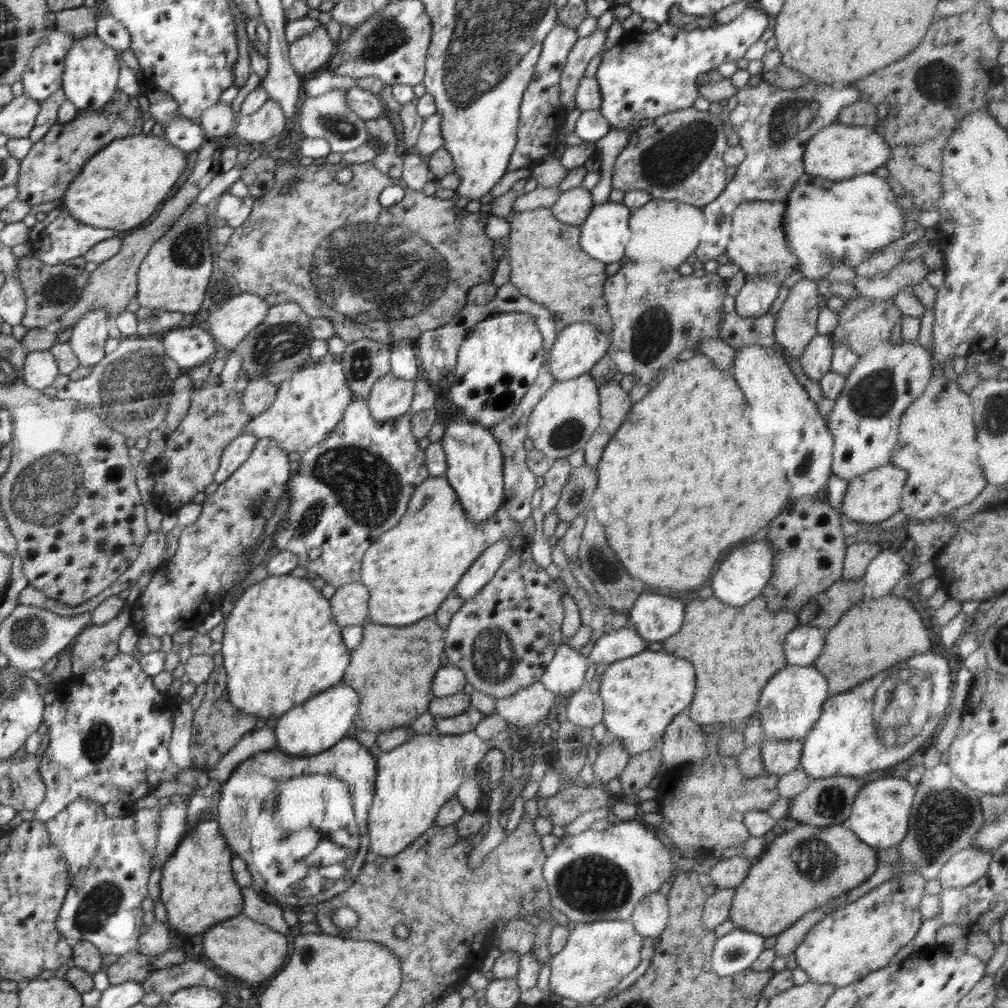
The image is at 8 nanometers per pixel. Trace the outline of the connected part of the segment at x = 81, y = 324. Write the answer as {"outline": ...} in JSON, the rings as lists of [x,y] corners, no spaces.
{"outline":[[[98,308],[83,316],[70,332],[70,348],[82,366],[98,364],[104,352],[108,337],[108,319],[105,308]]]}

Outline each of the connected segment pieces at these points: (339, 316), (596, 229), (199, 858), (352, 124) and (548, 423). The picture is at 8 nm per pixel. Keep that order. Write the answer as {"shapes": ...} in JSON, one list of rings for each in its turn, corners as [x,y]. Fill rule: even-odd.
{"shapes":[[[[342,159],[336,164],[323,163],[321,165],[314,165],[312,163],[308,166],[300,164],[297,166],[280,165],[275,169],[275,185],[273,188],[264,196],[255,198],[253,211],[249,214],[246,222],[234,230],[234,233],[227,242],[226,250],[220,252],[220,256],[218,256],[218,268],[222,272],[226,272],[226,276],[232,276],[232,278],[236,278],[240,282],[238,286],[240,286],[242,293],[258,295],[270,307],[277,304],[295,302],[311,318],[327,318],[333,323],[335,334],[342,340],[345,340],[347,344],[352,344],[357,340],[365,338],[378,340],[389,345],[396,340],[416,340],[423,332],[446,324],[461,308],[464,308],[467,305],[469,288],[492,282],[492,276],[498,266],[498,260],[493,258],[493,248],[497,242],[485,235],[489,213],[466,211],[457,198],[441,200],[434,195],[425,196],[422,191],[413,191],[411,188],[404,187],[405,195],[403,200],[399,204],[396,204],[396,206],[384,208],[384,206],[379,204],[380,193],[384,188],[392,185],[403,186],[403,180],[382,174],[373,165],[372,161],[358,164],[349,163]],[[343,168],[349,168],[353,174],[352,179],[346,183],[336,181],[335,177],[336,172]],[[290,178],[299,179],[296,179],[291,188],[288,189],[286,183]]],[[[620,202],[595,205],[579,226],[580,248],[603,263],[625,260],[625,248],[631,237],[630,209]]],[[[214,816],[198,821],[197,826],[183,836],[178,848],[161,868],[160,901],[168,914],[168,920],[166,920],[168,928],[180,934],[194,936],[207,932],[208,928],[214,927],[218,922],[238,916],[242,912],[244,900],[242,900],[240,886],[234,879],[230,864],[233,855]]],[[[336,88],[318,96],[307,96],[302,106],[299,106],[296,116],[300,132],[304,136],[323,138],[331,146],[331,152],[341,154],[364,145],[367,133],[365,120],[348,106],[346,95],[346,89]]],[[[589,373],[570,380],[556,381],[528,418],[526,433],[534,449],[545,454],[550,461],[567,458],[573,452],[583,450],[601,422],[598,391],[598,383]]]]}

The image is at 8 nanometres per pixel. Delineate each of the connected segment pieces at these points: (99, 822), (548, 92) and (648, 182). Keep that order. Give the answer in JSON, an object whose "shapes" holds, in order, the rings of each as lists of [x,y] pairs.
{"shapes":[[[[89,800],[70,803],[56,818],[46,823],[53,843],[70,860],[69,876],[74,876],[74,888],[66,896],[66,908],[58,916],[62,936],[70,936],[74,944],[90,942],[104,956],[126,954],[136,942],[136,932],[142,926],[140,902],[149,896],[148,881],[153,859],[136,840],[134,832],[126,832],[124,818],[106,816],[104,805]]],[[[560,23],[554,25],[554,28],[546,36],[538,63],[534,68],[534,75],[523,94],[519,108],[517,141],[507,166],[507,172],[539,165],[549,156],[553,156],[557,150],[560,144],[557,138],[558,132],[562,122],[566,120],[566,109],[562,106],[559,97],[561,91],[559,80],[562,68],[566,68],[568,56],[578,38],[575,28]]],[[[693,106],[659,116],[654,123],[640,127],[630,135],[628,145],[615,160],[611,178],[612,188],[624,192],[643,190],[650,194],[651,199],[679,201],[694,207],[706,207],[720,196],[728,182],[727,164],[723,161],[723,154],[734,141],[734,137],[723,124],[720,115],[700,111]]]]}

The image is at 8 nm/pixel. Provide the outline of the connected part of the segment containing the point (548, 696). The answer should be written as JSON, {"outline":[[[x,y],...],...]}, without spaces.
{"outline":[[[540,681],[518,689],[512,696],[497,700],[494,712],[505,718],[510,727],[536,730],[553,709],[556,693],[550,692]]]}

